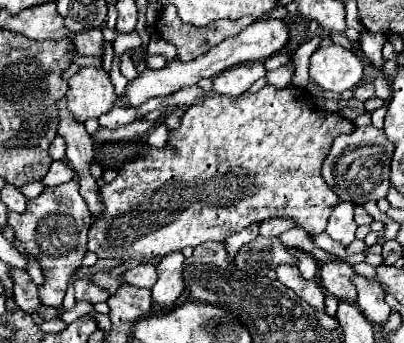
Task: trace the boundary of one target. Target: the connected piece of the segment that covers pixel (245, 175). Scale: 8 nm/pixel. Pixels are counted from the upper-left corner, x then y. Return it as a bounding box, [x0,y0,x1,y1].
[87,85,355,261]

